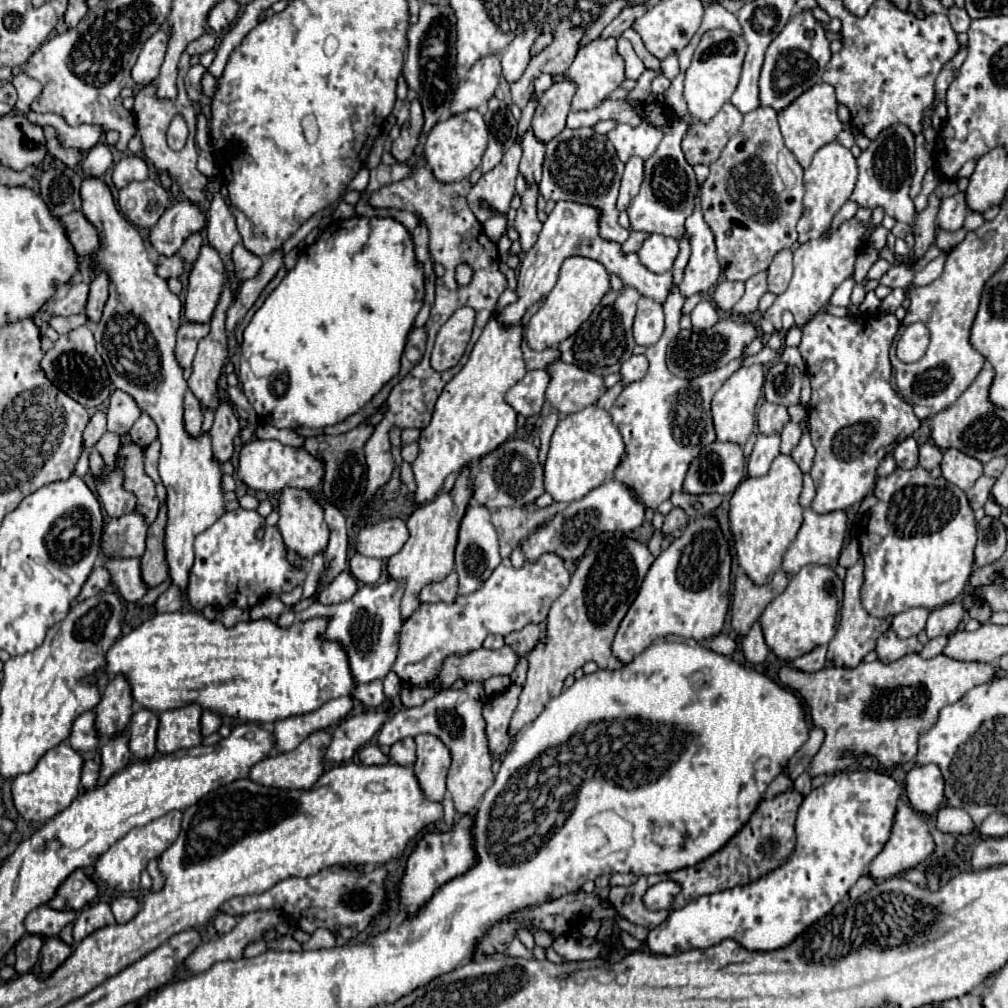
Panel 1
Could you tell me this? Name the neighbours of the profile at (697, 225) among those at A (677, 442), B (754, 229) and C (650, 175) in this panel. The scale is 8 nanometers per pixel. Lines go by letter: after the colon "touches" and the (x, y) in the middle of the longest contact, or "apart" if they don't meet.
A: touches (680, 292)
B: touches (710, 233)
C: touches (690, 214)

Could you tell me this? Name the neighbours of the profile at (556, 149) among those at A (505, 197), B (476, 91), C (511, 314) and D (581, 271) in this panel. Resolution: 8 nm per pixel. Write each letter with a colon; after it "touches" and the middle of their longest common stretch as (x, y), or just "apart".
A: apart
B: apart
C: touches (578, 203)
D: apart

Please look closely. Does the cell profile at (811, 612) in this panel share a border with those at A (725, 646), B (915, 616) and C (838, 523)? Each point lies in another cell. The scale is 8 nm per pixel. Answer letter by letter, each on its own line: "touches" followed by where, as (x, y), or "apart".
A: apart
B: apart
C: touches (810, 564)

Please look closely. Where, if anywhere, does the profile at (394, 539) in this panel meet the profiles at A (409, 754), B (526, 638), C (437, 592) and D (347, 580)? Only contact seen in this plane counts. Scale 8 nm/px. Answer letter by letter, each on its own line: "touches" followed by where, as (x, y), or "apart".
A: apart
B: apart
C: apart
D: apart

